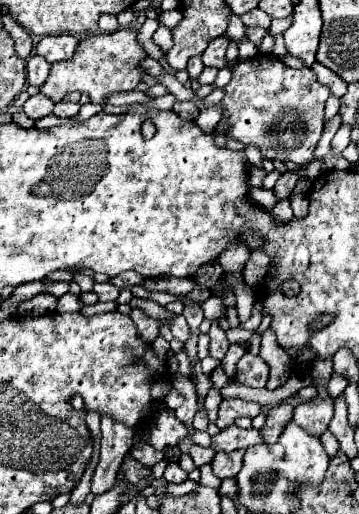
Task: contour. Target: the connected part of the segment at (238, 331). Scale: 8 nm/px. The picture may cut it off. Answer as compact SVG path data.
M236 327L236 329L228 329L226 331L228 333L228 339L230 339L230 343L250 343L250 337L254 337L252 335L252 331L246 331L246 329L242 329L242 327Z

